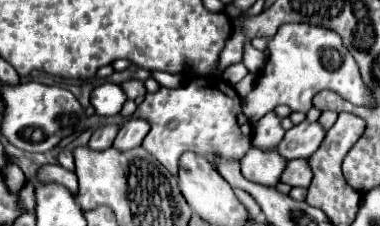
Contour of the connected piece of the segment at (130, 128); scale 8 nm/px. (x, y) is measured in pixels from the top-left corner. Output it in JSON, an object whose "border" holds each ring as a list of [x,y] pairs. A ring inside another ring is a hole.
{"border":[[[134,117],[134,119],[126,121],[126,125],[122,125],[122,129],[118,131],[118,135],[114,139],[114,147],[124,149],[124,151],[134,149],[134,147],[142,145],[148,131],[150,131],[150,125],[146,121],[142,121],[142,119]]]}

